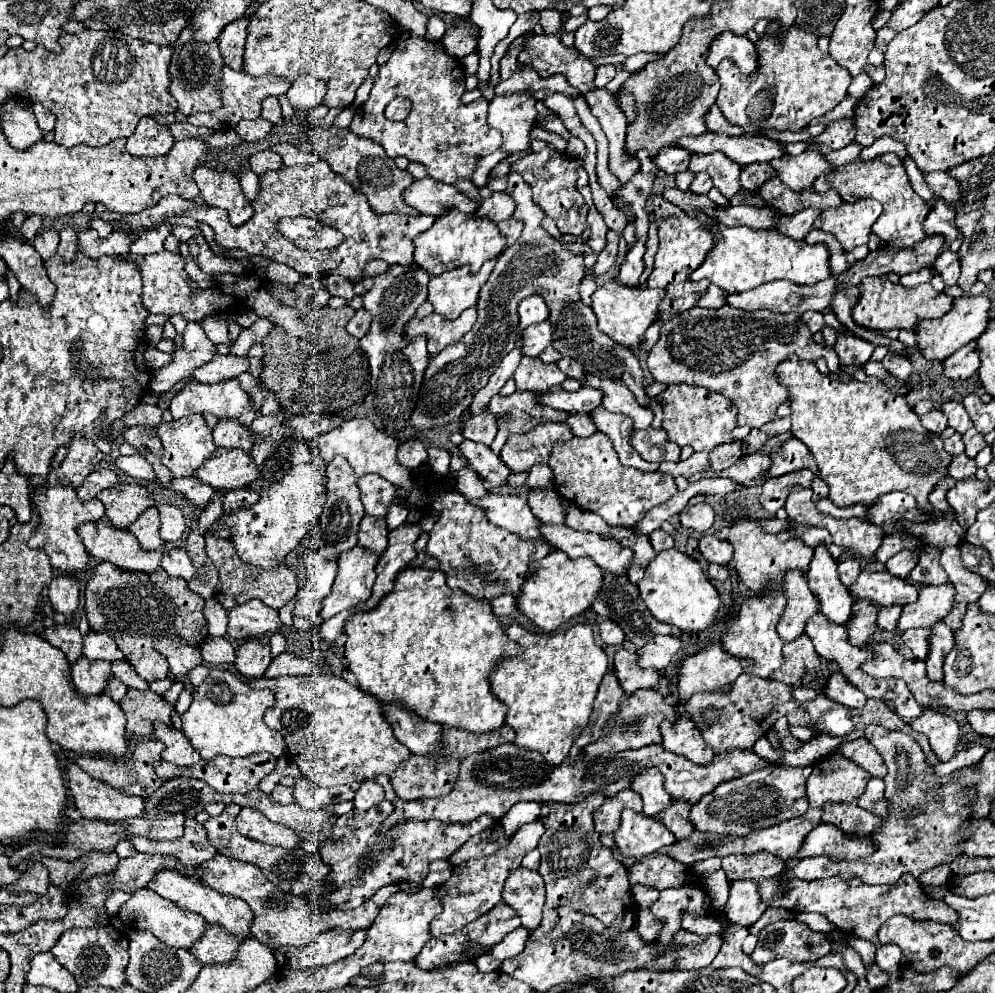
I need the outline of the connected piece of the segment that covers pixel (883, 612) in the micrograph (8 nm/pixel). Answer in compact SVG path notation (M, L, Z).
M900 605L880 607L880 609L878 609L878 621L876 621L878 627L880 627L880 629L886 629L886 631L894 631L896 625L898 625L900 613L902 613L902 607L900 607Z

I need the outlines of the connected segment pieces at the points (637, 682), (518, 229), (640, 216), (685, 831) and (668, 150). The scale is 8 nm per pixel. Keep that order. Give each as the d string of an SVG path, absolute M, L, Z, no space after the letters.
M618 649L614 655L614 673L618 677L620 687L632 695L638 689L656 689L658 685L658 671L656 669L642 669L638 665L636 653L628 649Z
M514 217L498 223L500 233L506 237L506 245L514 245L514 243L516 243L516 239L518 239L520 233L522 233L522 227L524 227L522 221L516 221Z
M636 173L630 183L622 185L618 191L618 197L614 197L614 201L620 203L628 203L634 211L634 225L636 225L636 239L646 243L648 239L648 213L646 213L646 201L652 195L652 185L654 185L654 177L652 175L644 175L644 173Z
M672 799L672 805L668 805L668 809L664 809L664 813L660 813L660 821L676 837L688 837L694 829L694 825L688 819L688 813L690 813L690 805L686 801Z
M664 147L664 149L660 149L660 153L656 153L654 163L662 171L666 171L668 175L676 175L676 173L688 169L690 153L684 151L684 149L680 149L680 147Z

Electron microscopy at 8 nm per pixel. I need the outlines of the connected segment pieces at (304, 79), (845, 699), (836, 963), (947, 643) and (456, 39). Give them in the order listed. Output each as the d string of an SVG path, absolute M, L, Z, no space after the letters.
M302 73L286 95L294 109L310 111L312 107L316 107L324 101L324 93L326 93L324 81L320 81L318 77L312 77L308 73Z
M834 671L830 675L830 681L824 687L824 693L832 701L836 701L840 705L846 705L846 707L852 707L852 709L862 709L866 705L864 693L860 689L856 689L854 685L850 685L840 671Z
M828 953L826 957L822 957L822 959L818 959L818 961L813 963L816 966L821 967L833 967L836 969L844 969L844 961L842 961L842 957L840 957L840 953Z
M936 621L936 625L932 625L932 633L928 637L928 645L930 645L928 661L926 661L928 679L942 681L942 677L944 677L944 657L954 647L952 629L944 621Z
M468 21L460 23L460 27L448 29L444 33L444 37L440 39L444 49L446 49L446 53L450 57L454 57L454 59L462 59L462 57L470 55L470 51L476 51L476 45L478 45L478 41L476 41L476 27L470 25L468 31L466 31L466 25L468 25Z

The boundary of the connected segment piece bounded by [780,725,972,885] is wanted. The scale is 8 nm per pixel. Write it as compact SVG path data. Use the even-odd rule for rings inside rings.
M870 725L866 727L866 739L878 749L878 753L884 757L884 763L886 767L890 769L884 777L884 783L886 783L886 791L884 791L884 797L888 797L888 801L892 801L892 813L884 819L884 823L872 831L870 835L856 835L856 837L868 837L874 845L876 845L876 851L868 857L868 861L852 861L852 863L846 863L846 861L832 861L828 857L808 857L808 859L802 859L792 871L784 871L780 877L786 877L786 879L826 879L826 877L840 877L840 879L850 879L850 877L860 877L864 883L870 883L870 885L880 885L880 883L896 883L904 873L912 873L916 879L930 871L932 867L936 865L944 865L944 863L952 863L956 857L960 857L960 845L956 845L956 829L960 829L960 821L970 821L972 819L972 811L968 809L968 805L972 805L972 797L968 797L968 789L960 789L958 785L952 785L952 779L950 775L946 777L938 777L934 773L934 767L926 763L926 757L920 749L920 745L906 733L902 731L890 731L890 729L884 729L880 725ZM898 749L904 749L908 751L910 755L910 771L914 775L914 781L900 793L896 789L896 775L898 775L898 769L896 769L896 751Z

